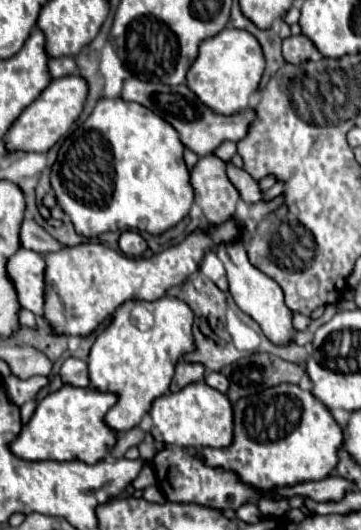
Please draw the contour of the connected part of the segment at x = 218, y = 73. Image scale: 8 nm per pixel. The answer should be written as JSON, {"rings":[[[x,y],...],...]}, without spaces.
{"rings":[[[225,28],[199,46],[199,56],[187,72],[187,86],[217,114],[235,114],[249,106],[251,92],[259,86],[265,70],[261,44],[247,30]]]}

